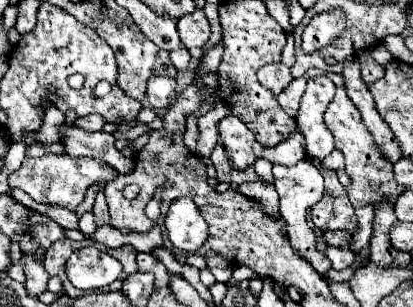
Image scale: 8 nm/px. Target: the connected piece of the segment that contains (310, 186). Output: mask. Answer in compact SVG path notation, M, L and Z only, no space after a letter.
M301 159L301 163L295 163L293 167L273 165L273 177L275 177L275 189L279 193L279 211L281 211L281 217L285 217L288 237L291 239L293 249L299 255L303 255L319 275L323 275L331 267L331 261L317 251L317 237L313 235L313 229L307 223L307 207L313 207L323 195L321 171L311 161Z

